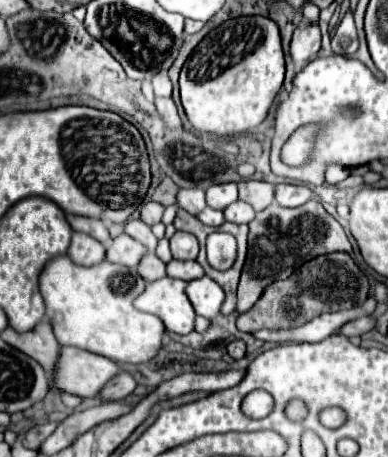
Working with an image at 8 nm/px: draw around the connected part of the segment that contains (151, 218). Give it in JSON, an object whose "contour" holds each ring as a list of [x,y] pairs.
{"contour":[[[148,201],[148,203],[144,203],[144,205],[142,205],[140,217],[142,217],[142,221],[146,221],[148,225],[160,223],[160,221],[162,221],[162,215],[164,215],[164,207],[162,207],[160,203]]]}

